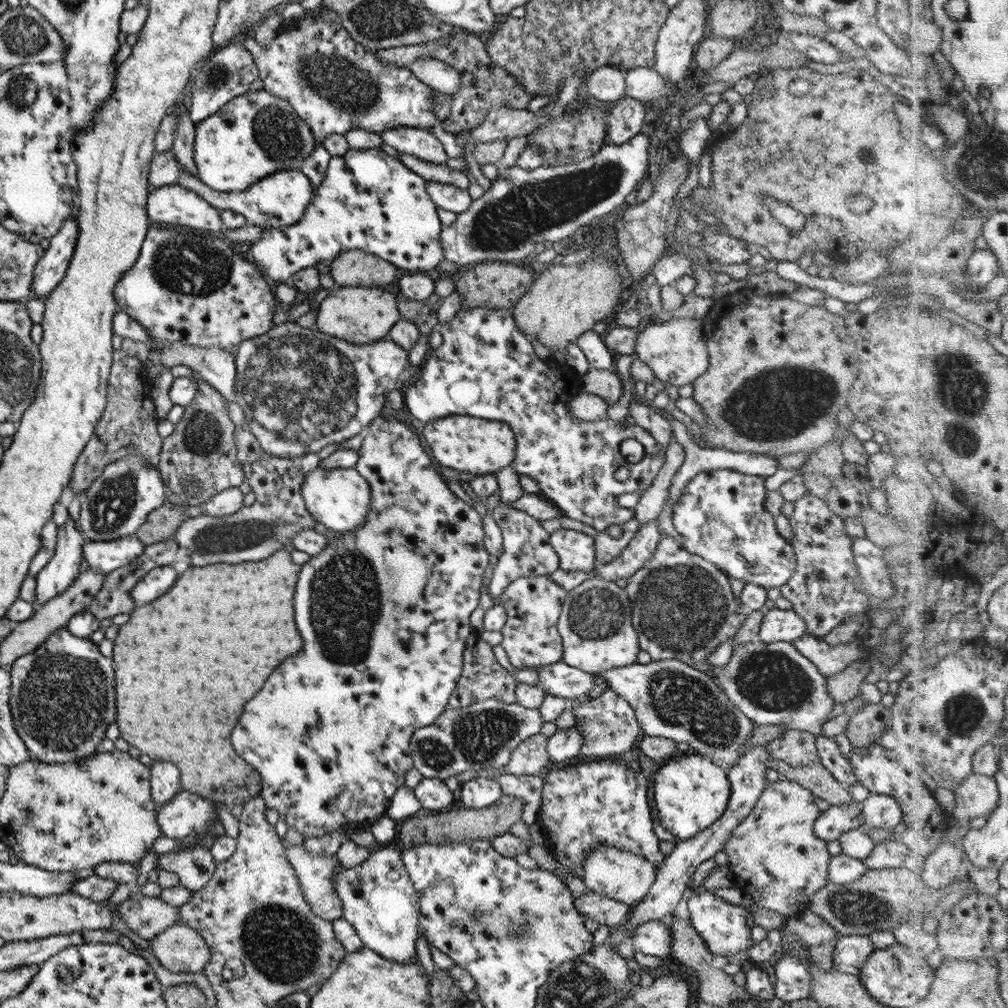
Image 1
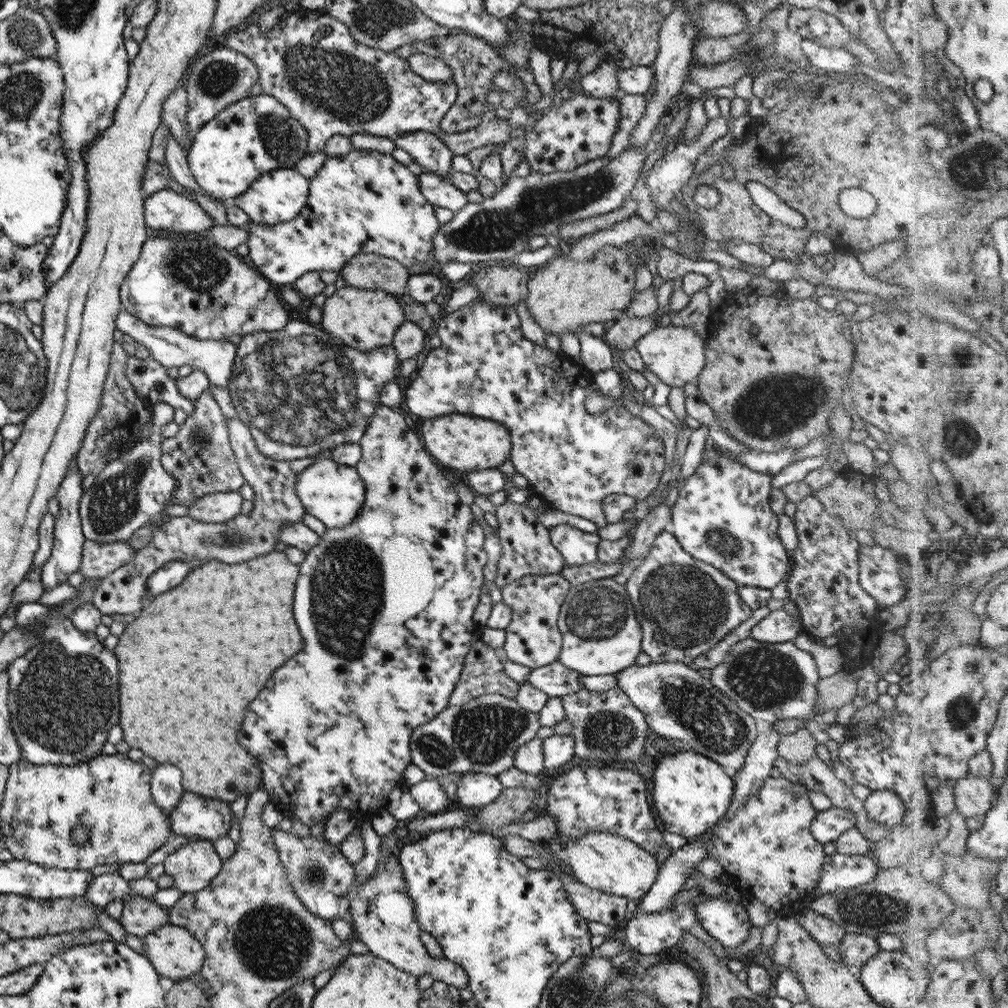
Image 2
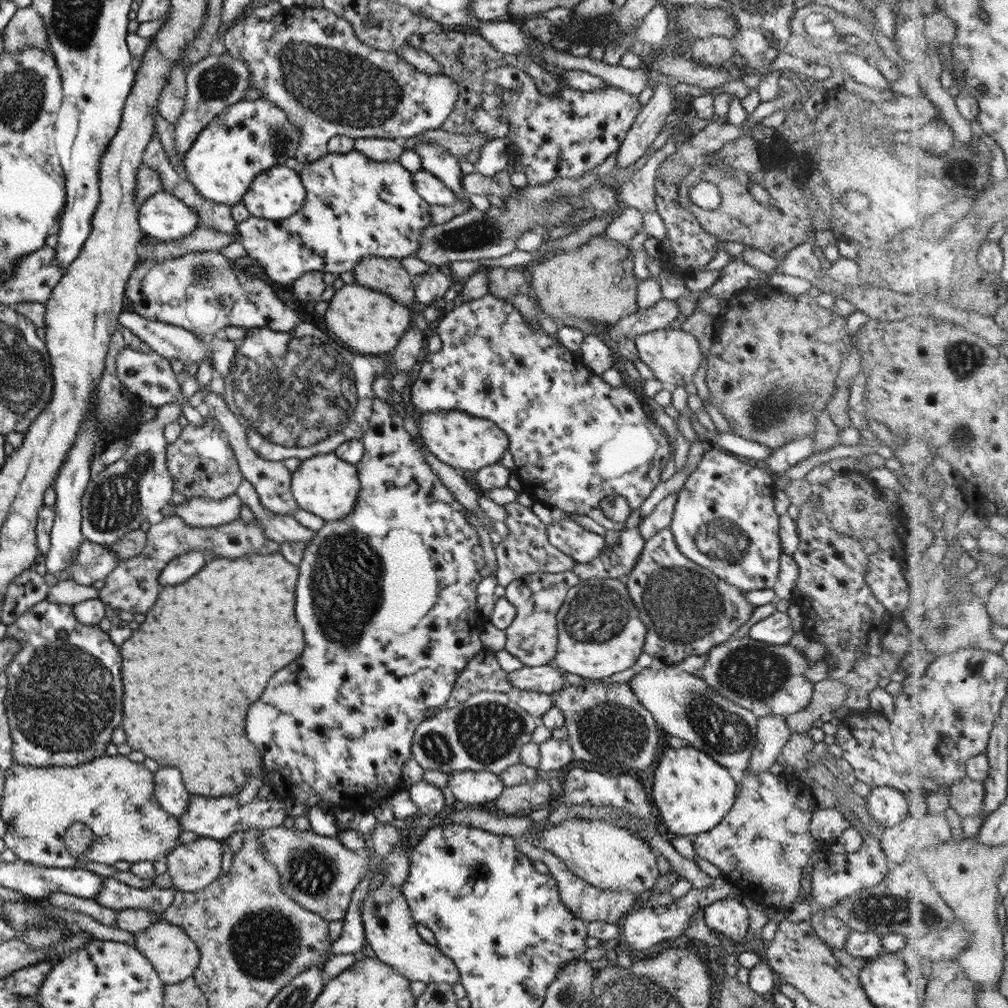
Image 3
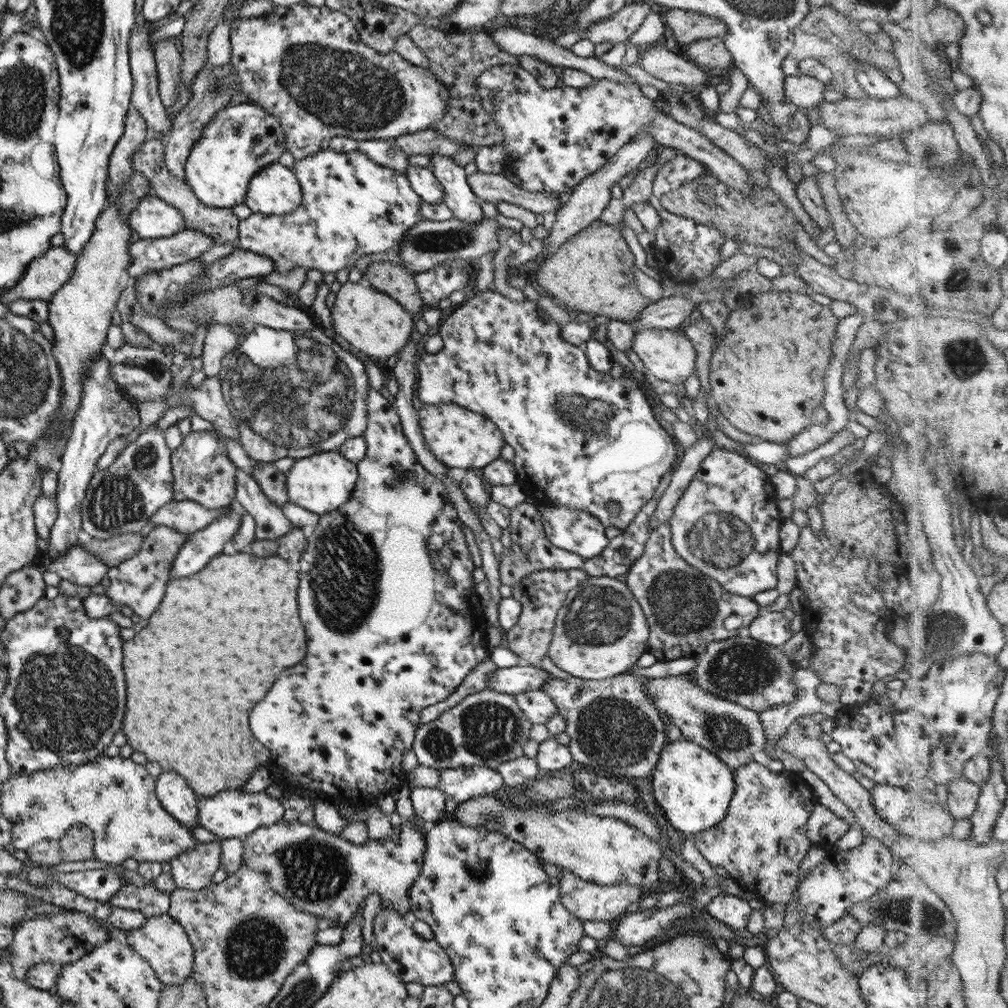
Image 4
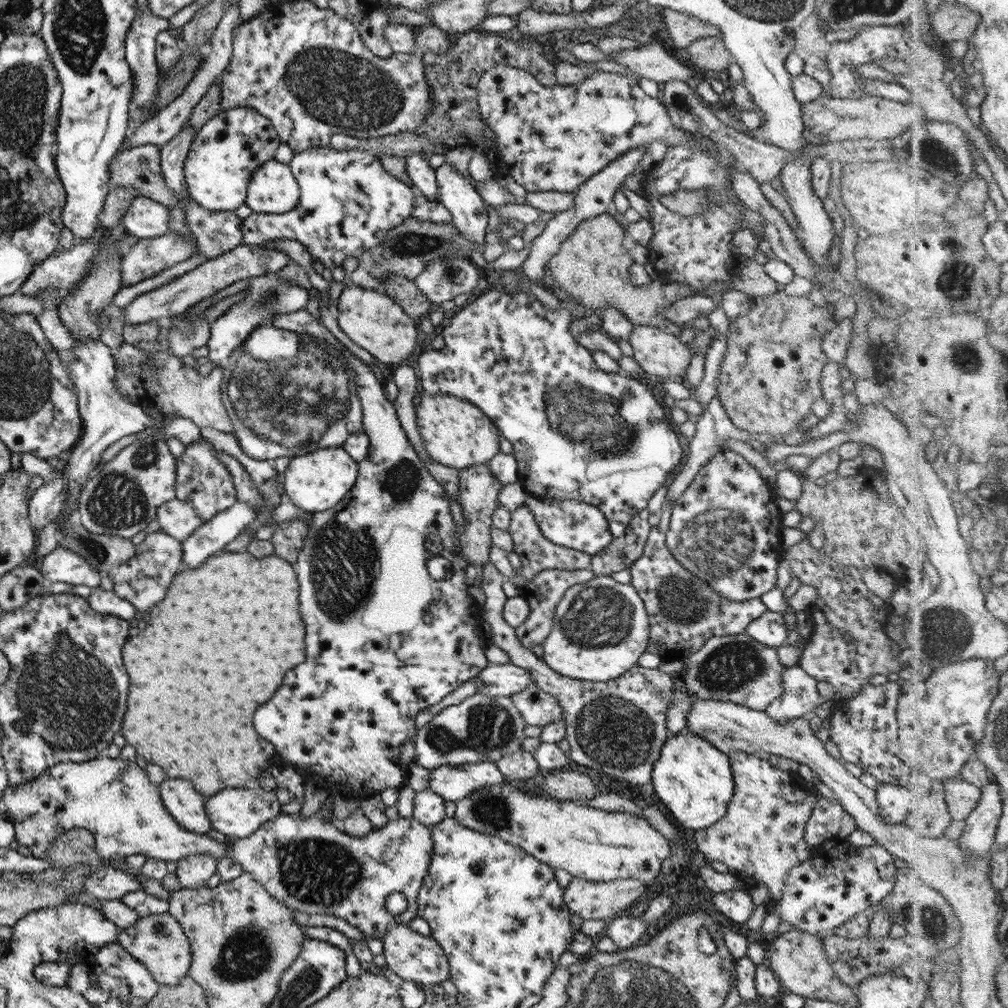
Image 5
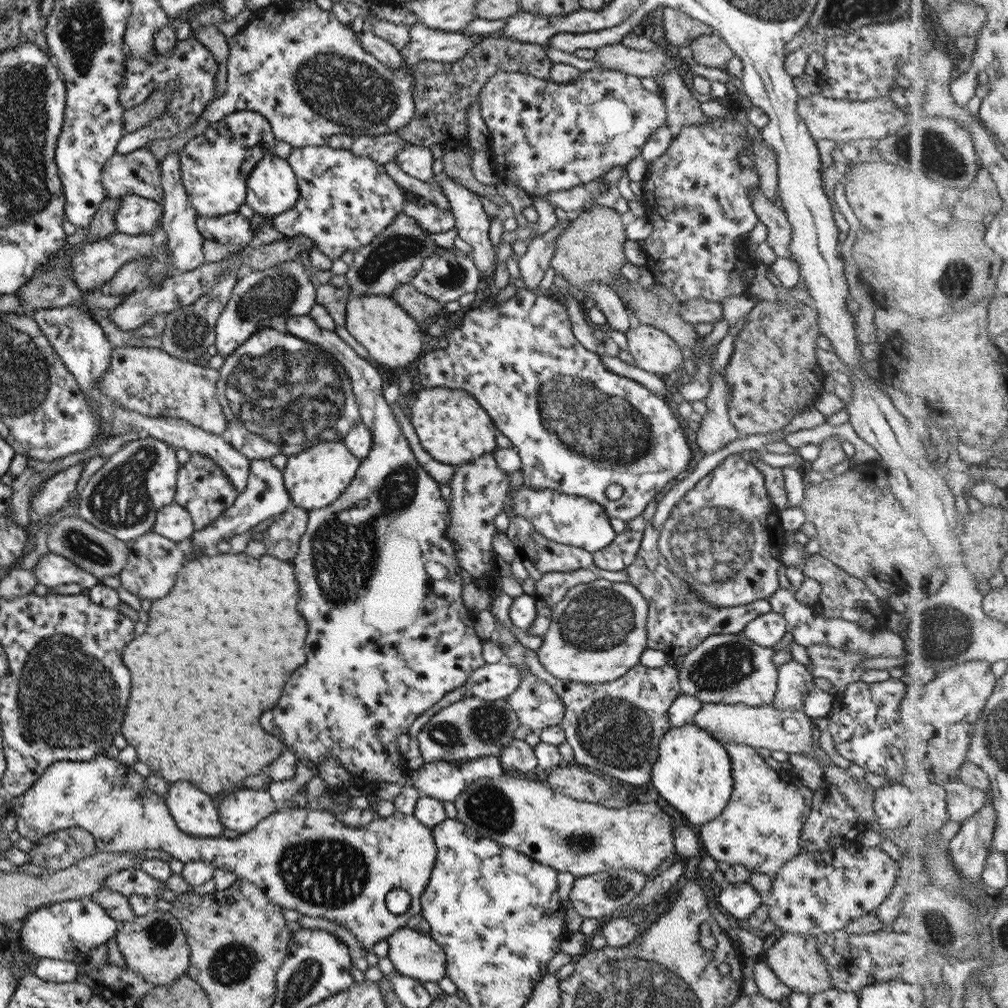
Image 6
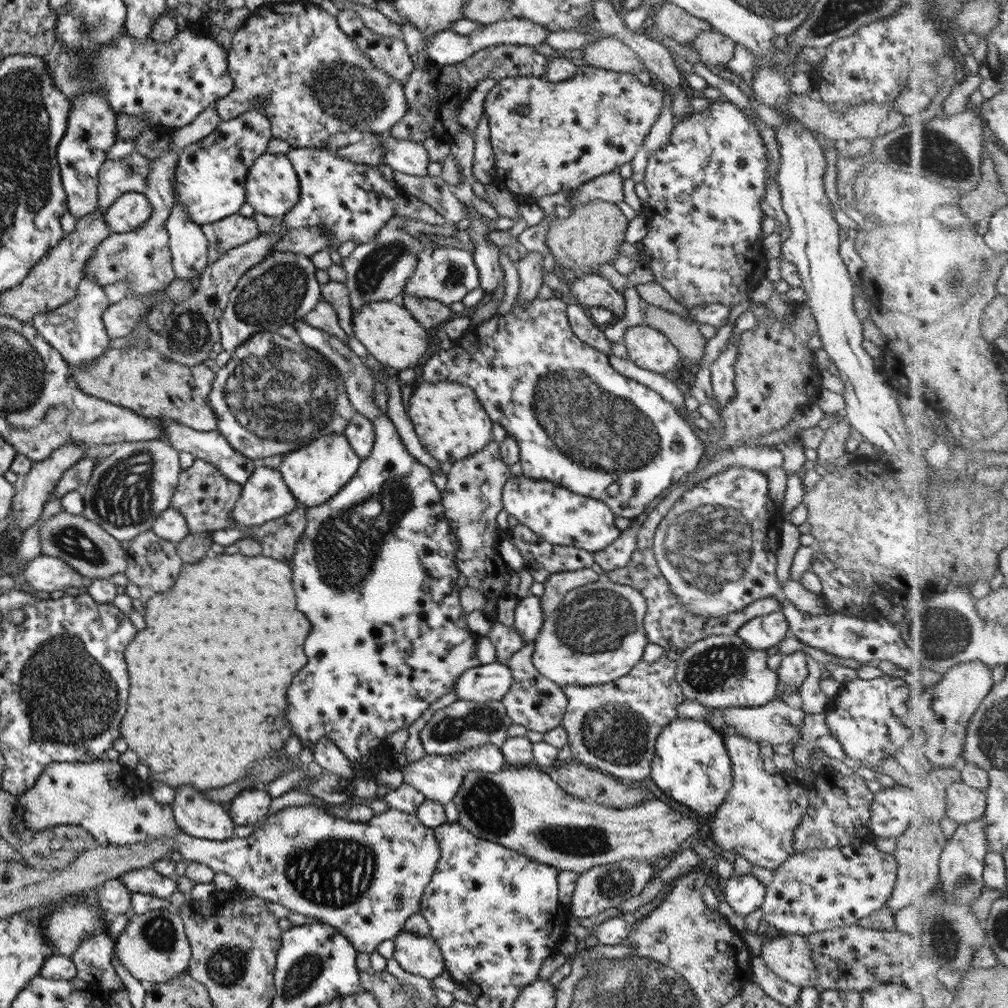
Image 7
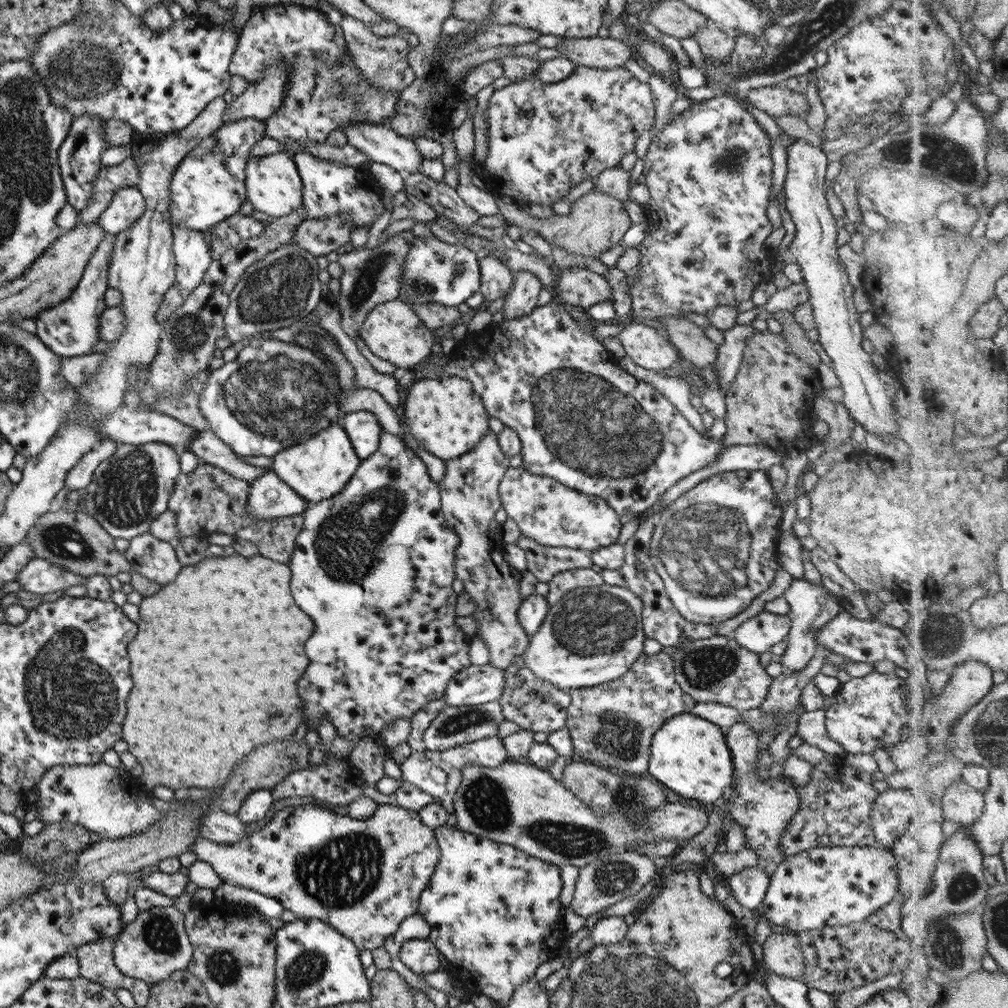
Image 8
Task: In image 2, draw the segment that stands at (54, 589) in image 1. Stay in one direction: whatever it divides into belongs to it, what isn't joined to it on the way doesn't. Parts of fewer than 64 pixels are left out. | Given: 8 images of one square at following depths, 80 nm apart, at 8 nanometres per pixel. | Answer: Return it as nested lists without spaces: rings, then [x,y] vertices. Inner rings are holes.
[[[75,459],[70,463],[62,483],[58,486],[56,498],[59,502],[59,514],[56,516],[53,529],[53,544],[49,558],[40,566],[40,583],[45,591],[53,586],[66,582],[67,576],[78,571],[82,557],[82,544],[84,536],[80,527],[78,515],[78,500],[82,495],[81,480],[83,476],[77,472]]]

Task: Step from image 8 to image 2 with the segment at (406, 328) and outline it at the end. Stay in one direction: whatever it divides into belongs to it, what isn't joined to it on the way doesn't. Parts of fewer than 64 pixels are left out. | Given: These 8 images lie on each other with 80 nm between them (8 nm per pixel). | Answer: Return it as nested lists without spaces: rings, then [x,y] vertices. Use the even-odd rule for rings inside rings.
[[[347,285],[327,297],[320,311],[322,330],[327,331],[342,345],[358,351],[391,344],[395,329],[406,320],[400,299],[379,289],[359,289]]]

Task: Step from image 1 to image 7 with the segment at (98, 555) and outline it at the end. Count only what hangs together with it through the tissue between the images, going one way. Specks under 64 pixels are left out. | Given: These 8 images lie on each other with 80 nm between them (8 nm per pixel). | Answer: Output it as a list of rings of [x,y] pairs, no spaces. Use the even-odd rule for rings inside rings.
[[[41,554],[29,560],[21,570],[21,576],[26,580],[25,584],[32,585],[36,591],[44,590],[52,595],[61,593],[69,586],[89,586],[91,581],[59,558]]]

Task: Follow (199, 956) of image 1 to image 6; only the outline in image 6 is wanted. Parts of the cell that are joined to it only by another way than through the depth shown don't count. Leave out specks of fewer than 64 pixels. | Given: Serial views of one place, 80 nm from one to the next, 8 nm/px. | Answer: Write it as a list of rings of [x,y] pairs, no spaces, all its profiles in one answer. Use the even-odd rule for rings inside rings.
[[[151,911],[120,923],[114,937],[126,966],[141,975],[146,983],[170,985],[183,976],[189,966],[190,950],[184,932],[169,911]]]

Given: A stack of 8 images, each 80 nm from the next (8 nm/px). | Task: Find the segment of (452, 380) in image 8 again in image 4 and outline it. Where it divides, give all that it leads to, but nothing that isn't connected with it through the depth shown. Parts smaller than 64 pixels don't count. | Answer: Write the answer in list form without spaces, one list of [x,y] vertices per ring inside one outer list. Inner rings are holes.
[[[448,402],[423,404],[417,411],[417,418],[429,450],[446,467],[480,470],[492,460],[501,457],[500,450],[506,442],[491,420],[481,414]]]

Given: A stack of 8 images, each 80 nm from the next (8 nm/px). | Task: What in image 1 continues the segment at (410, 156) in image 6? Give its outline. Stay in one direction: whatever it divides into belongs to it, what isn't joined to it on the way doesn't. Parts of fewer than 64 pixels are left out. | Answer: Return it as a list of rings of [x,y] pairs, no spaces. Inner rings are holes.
[[[425,181],[425,192],[437,209],[454,213],[456,216],[465,212],[472,202],[466,190],[451,184]]]

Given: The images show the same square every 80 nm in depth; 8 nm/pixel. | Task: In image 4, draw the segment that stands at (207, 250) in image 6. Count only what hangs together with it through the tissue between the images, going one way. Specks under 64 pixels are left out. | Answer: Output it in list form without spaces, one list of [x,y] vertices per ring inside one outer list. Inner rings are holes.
[[[160,141],[146,142],[146,145],[131,158],[131,175],[143,174],[143,178],[150,185],[149,190],[151,192],[149,194],[179,210],[179,214],[186,224],[185,228],[195,229],[210,236],[214,240],[214,245],[234,244],[238,237],[238,220],[233,212],[229,208],[209,208],[205,204],[201,204],[186,182],[175,178],[175,176],[169,176],[165,166],[163,166],[163,155],[160,152],[161,145],[162,142]]]

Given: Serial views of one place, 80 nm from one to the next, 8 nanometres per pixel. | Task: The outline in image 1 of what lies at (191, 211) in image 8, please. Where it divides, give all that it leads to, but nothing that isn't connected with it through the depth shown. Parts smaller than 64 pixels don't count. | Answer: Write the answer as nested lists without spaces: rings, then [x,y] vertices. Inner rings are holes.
[[[260,89],[228,100],[215,114],[194,124],[194,142],[191,160],[195,166],[197,180],[217,192],[241,192],[251,184],[273,172],[298,170],[303,159],[314,150],[311,129],[299,115],[295,114],[286,100]]]

